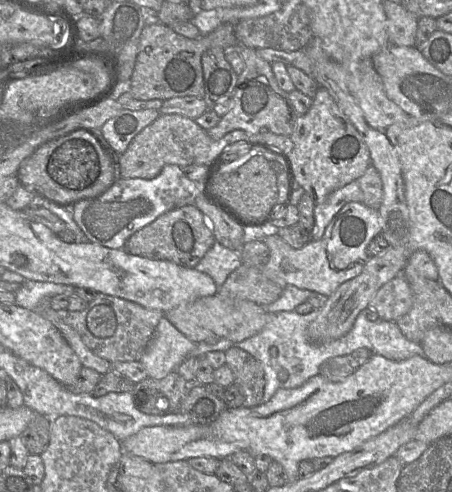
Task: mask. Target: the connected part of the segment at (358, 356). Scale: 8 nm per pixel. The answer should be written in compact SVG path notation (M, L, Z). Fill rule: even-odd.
M366 348L326 360L320 367L319 375L331 382L341 382L368 361L372 353Z

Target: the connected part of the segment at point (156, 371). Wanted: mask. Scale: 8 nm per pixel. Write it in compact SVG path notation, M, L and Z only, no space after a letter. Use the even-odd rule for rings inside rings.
M163 316L140 362L149 378L162 379L176 371L186 358L194 354L195 348L196 343L189 340Z

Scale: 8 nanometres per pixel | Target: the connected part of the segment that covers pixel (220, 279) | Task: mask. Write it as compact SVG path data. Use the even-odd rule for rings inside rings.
M216 241L211 249L196 265L195 269L199 272L209 275L214 280L217 287L220 288L224 284L228 276L242 264L241 251L230 250Z

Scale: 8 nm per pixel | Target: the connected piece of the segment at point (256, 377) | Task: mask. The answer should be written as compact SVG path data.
M232 347L225 351L226 364L234 375L234 384L243 394L245 407L262 403L265 387L264 370L261 363L243 349Z

